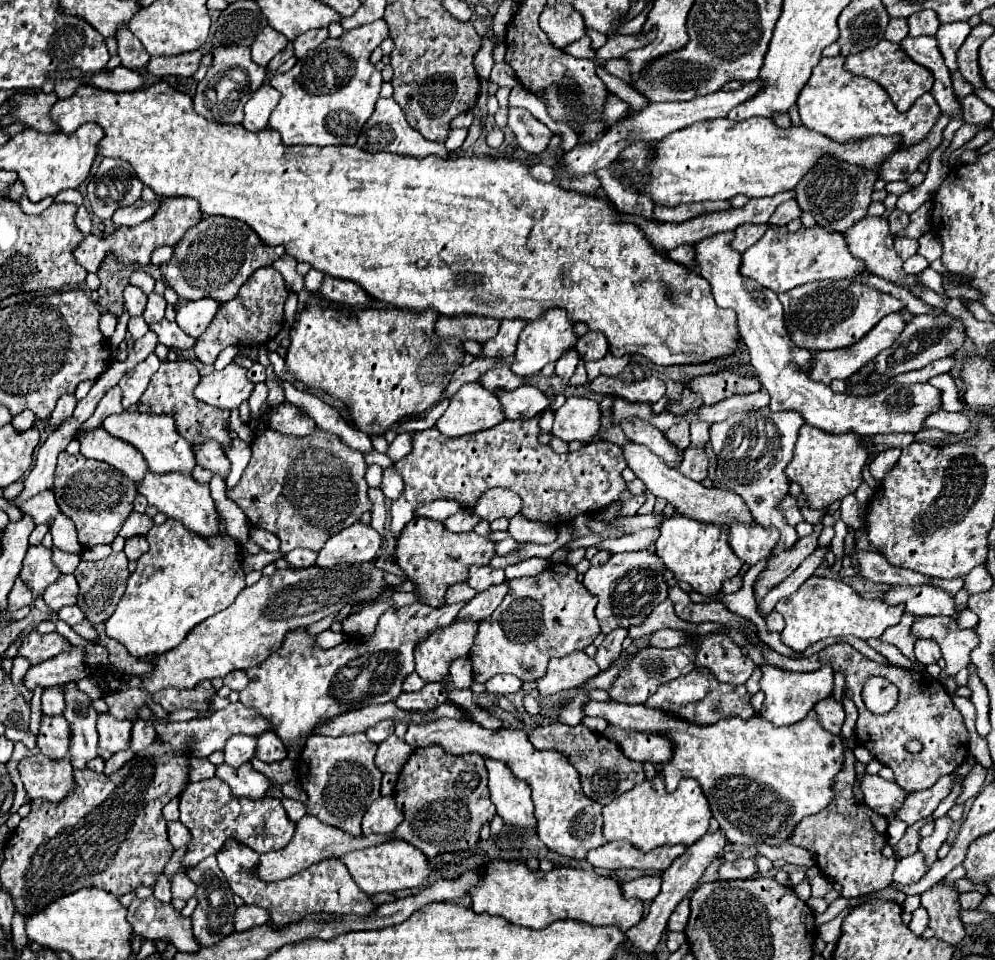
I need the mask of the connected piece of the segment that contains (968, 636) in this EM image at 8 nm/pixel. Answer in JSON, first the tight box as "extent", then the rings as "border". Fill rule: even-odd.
{"extent":[911,617,979,677],"border":[[[915,617],[915,623],[911,625],[911,635],[915,635],[917,639],[931,639],[941,647],[947,667],[941,671],[940,677],[955,676],[963,667],[967,667],[969,653],[979,645],[975,631],[961,629],[953,617]]]}

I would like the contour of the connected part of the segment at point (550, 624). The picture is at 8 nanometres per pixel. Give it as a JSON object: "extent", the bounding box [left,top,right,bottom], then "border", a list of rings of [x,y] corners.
{"extent":[469,565,599,683],"border":[[[549,565],[543,573],[535,577],[511,579],[507,581],[507,585],[509,591],[503,603],[495,609],[495,613],[489,619],[479,623],[475,643],[469,651],[469,659],[473,663],[473,681],[485,683],[497,673],[511,673],[523,681],[535,681],[543,675],[551,657],[565,657],[573,651],[583,651],[599,635],[599,623],[593,613],[597,597],[591,591],[587,591],[587,587],[577,579],[577,571],[573,565]]]}

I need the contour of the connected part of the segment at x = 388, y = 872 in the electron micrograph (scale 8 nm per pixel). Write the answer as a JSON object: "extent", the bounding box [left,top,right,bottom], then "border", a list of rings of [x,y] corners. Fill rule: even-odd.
{"extent":[341,839,429,895],"border":[[[389,839],[387,843],[379,843],[375,847],[349,851],[347,855],[341,857],[341,861],[347,865],[353,881],[367,895],[381,893],[381,891],[395,893],[399,889],[413,889],[413,887],[419,887],[425,881],[425,877],[429,875],[427,857],[401,839]]]}

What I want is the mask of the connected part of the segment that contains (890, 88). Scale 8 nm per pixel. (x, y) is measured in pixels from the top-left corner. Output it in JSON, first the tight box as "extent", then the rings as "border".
{"extent":[845,39,933,111],"border":[[[881,39],[877,43],[877,47],[869,47],[867,51],[861,51],[857,55],[847,55],[845,69],[851,71],[853,75],[863,75],[863,77],[877,81],[889,93],[891,101],[895,103],[895,107],[899,111],[907,111],[919,95],[923,95],[925,91],[929,91],[933,87],[933,73],[927,71],[925,67],[919,67],[919,63],[909,59],[901,51],[899,45],[895,45],[887,39]]]}

